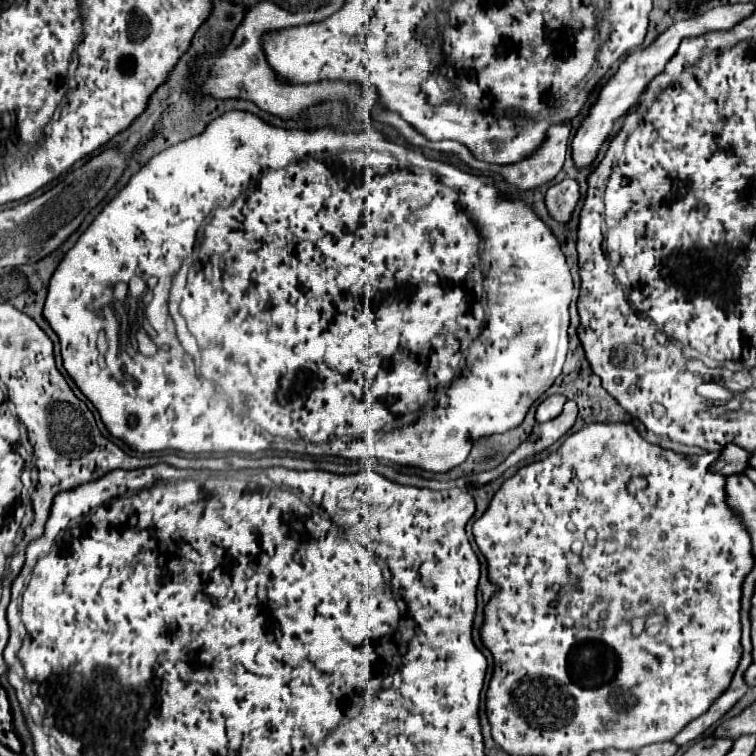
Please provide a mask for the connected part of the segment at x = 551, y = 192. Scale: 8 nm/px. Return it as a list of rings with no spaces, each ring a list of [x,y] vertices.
[[[564,179],[548,189],[546,207],[556,221],[568,221],[572,217],[578,199],[580,199],[578,183],[572,179]]]

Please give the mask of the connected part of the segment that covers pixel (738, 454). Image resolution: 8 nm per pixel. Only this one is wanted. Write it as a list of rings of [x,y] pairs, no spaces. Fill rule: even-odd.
[[[726,445],[720,459],[712,465],[712,471],[716,473],[722,473],[722,475],[740,475],[744,473],[748,467],[750,467],[750,457],[752,453],[744,451],[742,447],[738,445]]]

